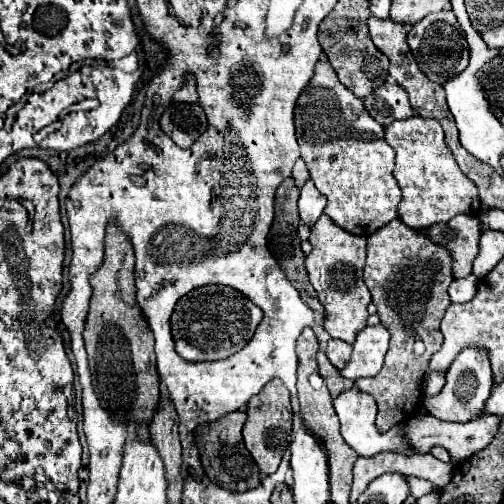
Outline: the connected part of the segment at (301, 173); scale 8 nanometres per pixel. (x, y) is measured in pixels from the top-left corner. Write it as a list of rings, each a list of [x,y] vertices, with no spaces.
[[[300,158],[300,160],[296,160],[296,164],[294,164],[294,170],[292,170],[292,178],[296,180],[296,184],[298,186],[302,186],[306,180],[310,180],[310,172],[308,172],[308,166],[306,166],[306,162]]]

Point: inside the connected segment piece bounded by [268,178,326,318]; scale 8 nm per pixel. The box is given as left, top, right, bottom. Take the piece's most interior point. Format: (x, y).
(283, 241)

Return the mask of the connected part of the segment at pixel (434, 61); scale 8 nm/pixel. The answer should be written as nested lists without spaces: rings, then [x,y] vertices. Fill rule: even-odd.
[[[450,8],[442,12],[428,14],[420,22],[412,24],[408,32],[408,46],[420,66],[420,70],[436,84],[444,84],[448,78],[454,78],[468,66],[468,44],[464,40],[464,32]]]

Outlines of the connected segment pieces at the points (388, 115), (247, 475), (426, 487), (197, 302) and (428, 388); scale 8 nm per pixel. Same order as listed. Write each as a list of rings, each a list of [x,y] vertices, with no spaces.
[[[392,78],[380,88],[372,90],[372,94],[364,98],[364,106],[368,114],[384,128],[390,126],[392,120],[406,120],[416,116],[416,110],[408,100],[408,92],[402,86],[398,86]]]
[[[236,410],[210,424],[196,428],[196,446],[200,450],[202,466],[210,478],[210,482],[214,482],[230,492],[244,492],[244,490],[250,490],[260,484],[260,470],[258,470],[256,462],[252,462],[252,456],[246,450],[244,440],[242,440],[244,422],[246,422],[246,414]]]
[[[406,476],[406,482],[408,482],[410,494],[412,494],[414,498],[420,498],[420,496],[428,494],[428,492],[434,488],[428,480],[422,480],[422,478],[412,478],[412,476]]]
[[[210,284],[188,292],[176,302],[170,326],[178,356],[188,362],[206,362],[228,358],[244,348],[254,336],[260,320],[262,310],[258,310],[258,306],[254,306],[244,294],[228,286]]]
[[[430,374],[424,382],[424,396],[440,394],[442,386],[444,386],[444,374]]]

